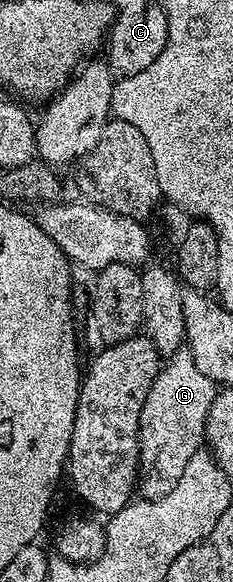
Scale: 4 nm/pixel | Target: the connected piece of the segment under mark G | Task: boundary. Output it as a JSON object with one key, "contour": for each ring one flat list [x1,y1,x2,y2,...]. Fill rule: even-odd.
{"contour":[[181,348,165,359,159,369,156,380,148,392,148,400,144,400,144,408,140,408,140,424,138,425,138,476,136,490,142,498,159,498,176,486,176,480,184,474,184,467,194,454,203,449,206,437,206,416,212,406,216,393,216,383,200,368,196,368,196,360,192,360,192,352]]}

